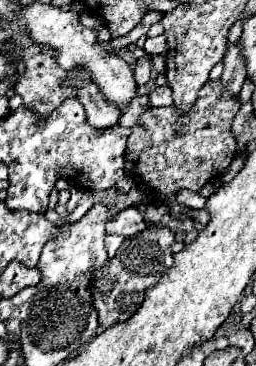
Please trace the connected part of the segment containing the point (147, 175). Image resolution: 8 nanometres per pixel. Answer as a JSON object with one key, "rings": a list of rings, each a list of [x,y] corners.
{"rings":[[[208,81],[208,85],[200,91],[196,109],[192,109],[192,113],[184,113],[184,117],[176,113],[174,105],[148,109],[128,139],[128,173],[140,185],[148,185],[156,195],[168,197],[172,217],[186,213],[188,209],[176,203],[176,189],[184,187],[198,193],[208,181],[218,179],[236,157],[236,139],[230,131],[236,109],[240,109],[240,101],[228,97],[228,91],[220,85],[220,81]]]}

